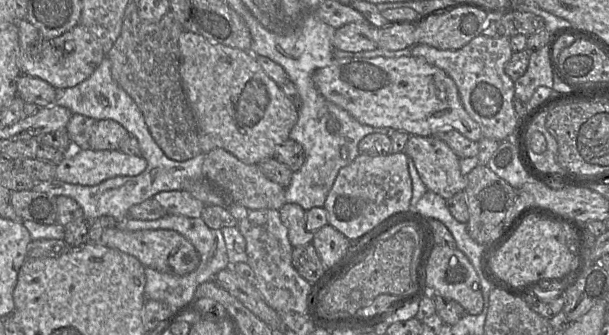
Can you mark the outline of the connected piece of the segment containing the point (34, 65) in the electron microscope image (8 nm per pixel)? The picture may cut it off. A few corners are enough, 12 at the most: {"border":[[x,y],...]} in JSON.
{"border":[[18,21],[21,74],[56,90],[90,77],[106,54],[82,25],[46,38]]}

